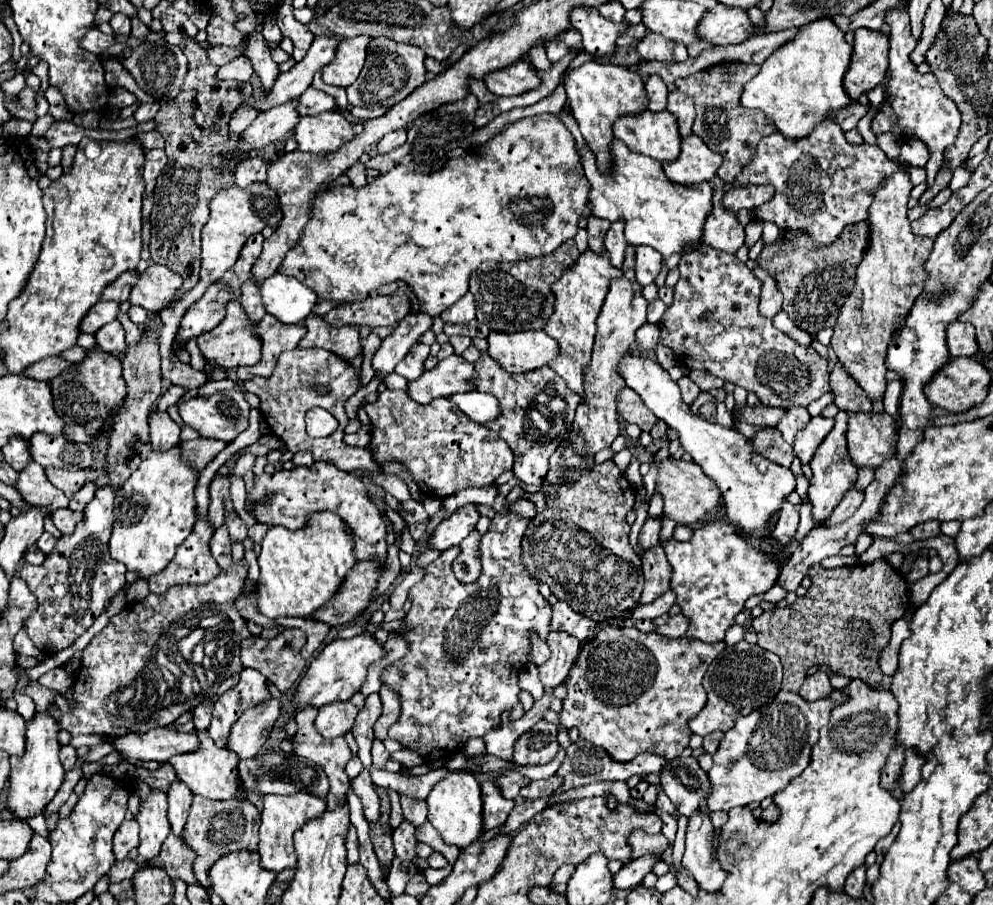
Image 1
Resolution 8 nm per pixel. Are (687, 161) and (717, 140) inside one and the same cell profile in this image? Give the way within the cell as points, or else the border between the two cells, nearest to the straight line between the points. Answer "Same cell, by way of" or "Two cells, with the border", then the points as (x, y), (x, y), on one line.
Two cells, with the border (692, 134), (700, 137), (703, 143), (706, 143), (707, 147), (711, 148), (711, 151), (720, 153), (723, 156), (723, 162), (720, 164), (716, 176)

